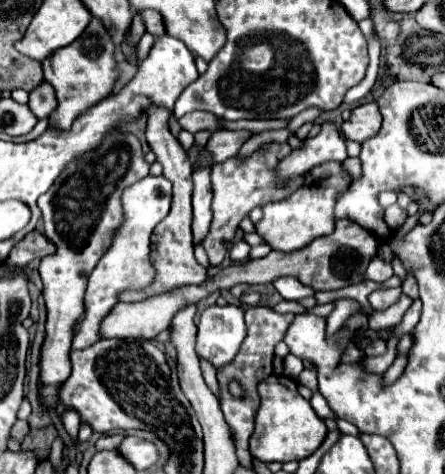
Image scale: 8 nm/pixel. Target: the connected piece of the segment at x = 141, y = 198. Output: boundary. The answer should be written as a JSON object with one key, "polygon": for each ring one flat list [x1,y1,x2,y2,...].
{"polygon":[[148,175,140,179,138,183,124,189,122,195,122,207,124,207,124,223,118,229,112,247,106,251,106,255,98,261,96,269,90,275,88,289,86,289,86,319,80,327,80,333,74,337,72,349,84,349,96,343,98,337,98,325,108,315,114,303,118,303,118,293,124,289,142,289,154,281,154,269,150,265,150,235,154,227,168,215,172,199,172,183,166,181,164,175,154,177]]}

